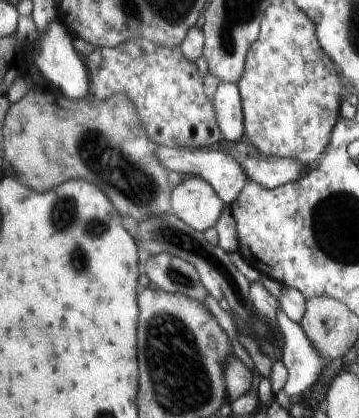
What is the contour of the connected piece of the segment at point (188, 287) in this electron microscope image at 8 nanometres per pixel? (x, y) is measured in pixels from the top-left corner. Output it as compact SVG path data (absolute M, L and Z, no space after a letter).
M161 252L156 256L150 256L143 273L159 290L186 295L201 303L204 303L208 295L207 288L193 264L174 255Z

